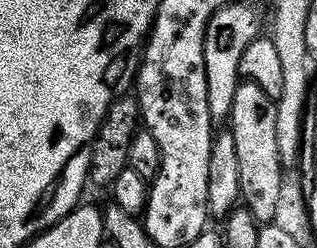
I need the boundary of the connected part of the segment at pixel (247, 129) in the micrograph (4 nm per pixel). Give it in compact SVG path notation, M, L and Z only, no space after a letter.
M242 80L235 90L235 102L231 102L228 131L235 138L235 155L239 157L240 203L250 212L258 225L276 221L281 208L281 191L285 188L285 176L276 137L276 108L274 97L266 94L255 82Z

